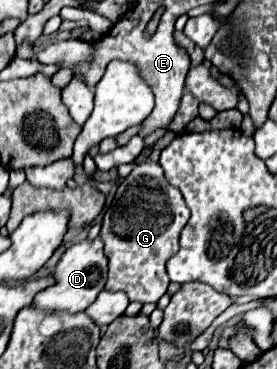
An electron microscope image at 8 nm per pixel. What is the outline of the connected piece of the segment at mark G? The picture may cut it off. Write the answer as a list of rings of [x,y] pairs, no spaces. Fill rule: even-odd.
[[[142,165],[120,183],[110,209],[104,213],[100,239],[108,257],[110,275],[106,289],[124,291],[130,301],[158,303],[168,289],[166,261],[180,249],[180,233],[190,217],[182,193],[164,177],[142,177]],[[174,213],[174,219],[172,219]]]

